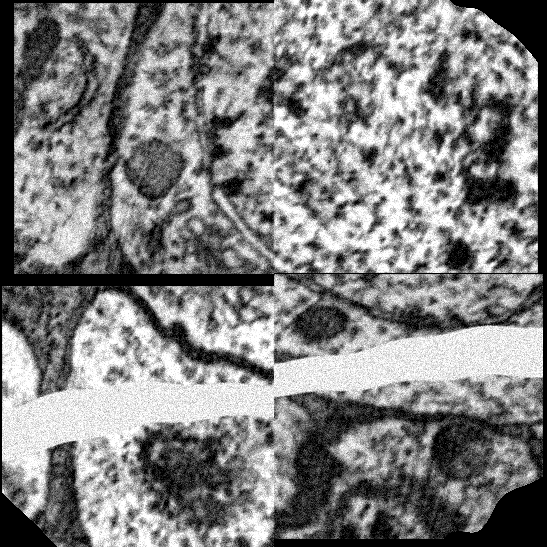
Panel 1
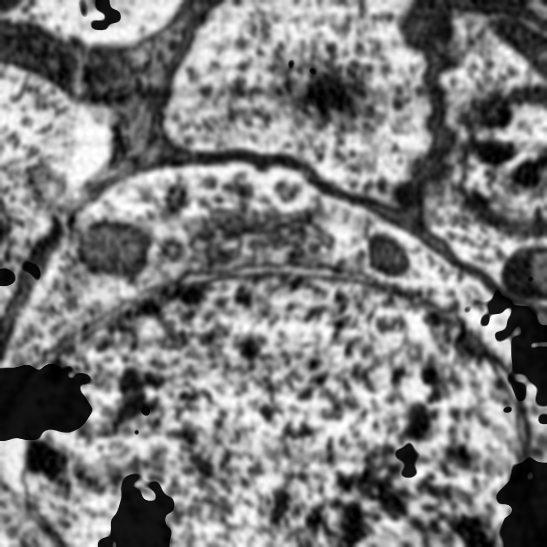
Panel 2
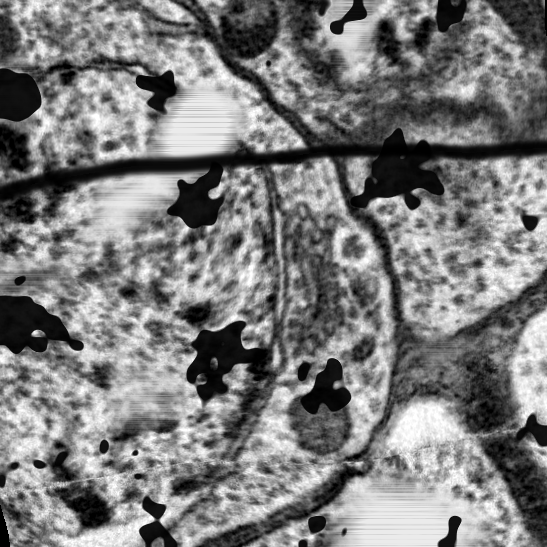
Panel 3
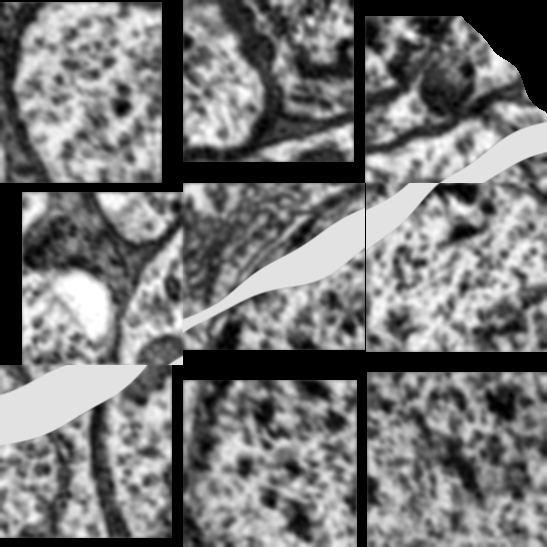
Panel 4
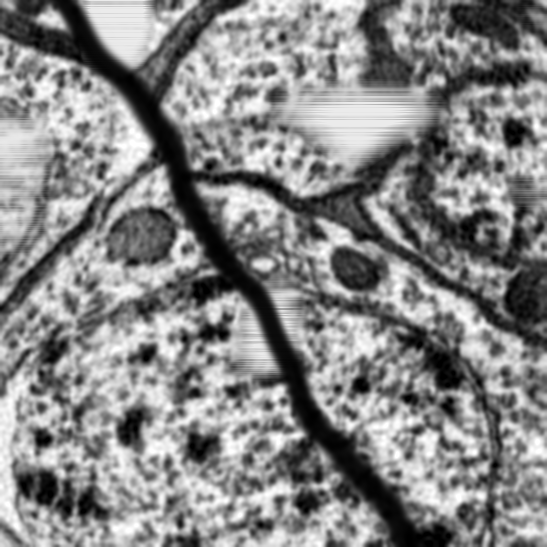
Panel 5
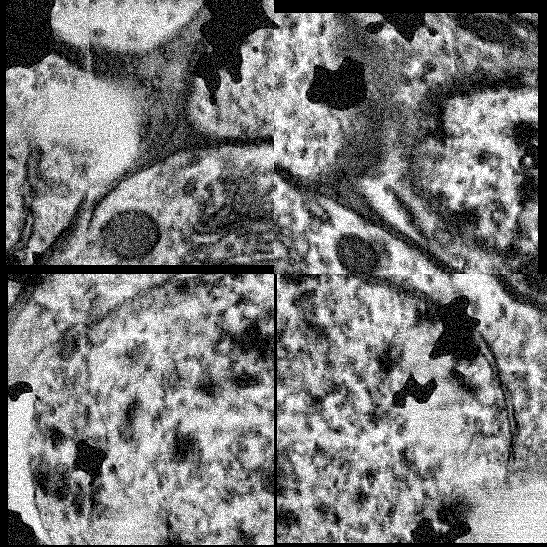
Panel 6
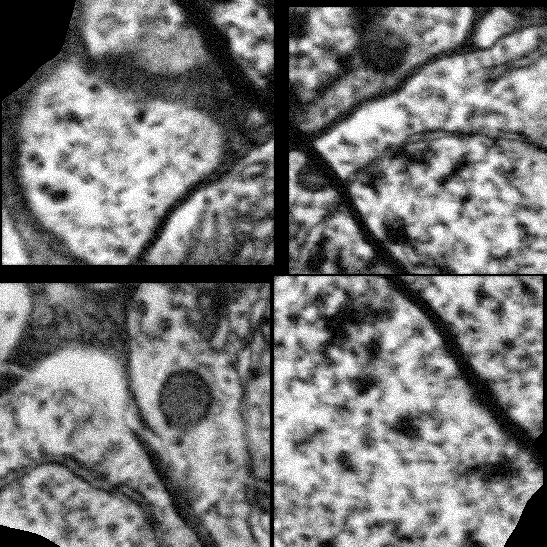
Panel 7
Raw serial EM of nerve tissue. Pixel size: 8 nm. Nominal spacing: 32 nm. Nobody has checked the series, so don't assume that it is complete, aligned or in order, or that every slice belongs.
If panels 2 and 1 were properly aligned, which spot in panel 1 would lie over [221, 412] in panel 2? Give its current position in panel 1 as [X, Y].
[331, 116]

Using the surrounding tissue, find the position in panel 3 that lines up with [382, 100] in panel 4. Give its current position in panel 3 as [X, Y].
[303, 65]

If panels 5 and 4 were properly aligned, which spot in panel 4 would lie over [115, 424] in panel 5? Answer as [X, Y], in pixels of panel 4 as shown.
[289, 529]

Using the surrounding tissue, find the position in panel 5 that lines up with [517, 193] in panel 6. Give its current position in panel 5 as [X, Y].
[513, 203]

